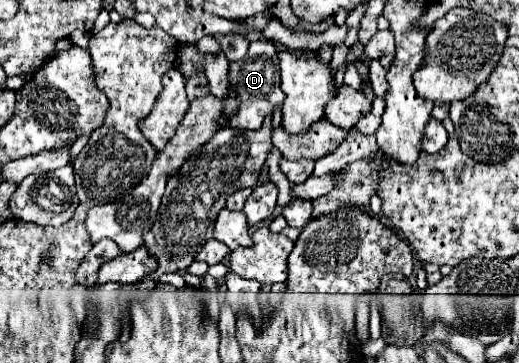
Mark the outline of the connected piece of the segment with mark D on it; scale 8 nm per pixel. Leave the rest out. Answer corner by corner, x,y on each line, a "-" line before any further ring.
251,41
249,51
243,59
229,63
229,81
233,91
239,97
239,109
229,119
229,125
235,129
259,129
263,119
275,111
275,103
283,101
283,91
279,89
279,83
275,87
275,81
279,81
279,65
277,65
277,51
273,45
265,41

